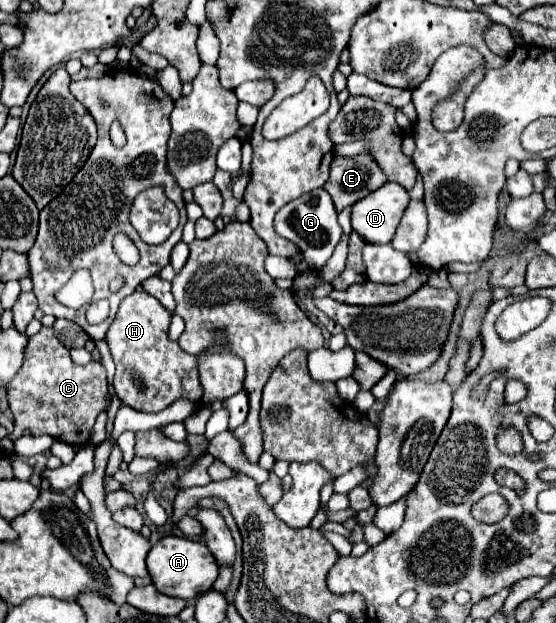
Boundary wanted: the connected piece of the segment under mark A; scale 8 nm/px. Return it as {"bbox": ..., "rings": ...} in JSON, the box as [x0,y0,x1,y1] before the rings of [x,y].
{"bbox":[146,536,218,600],"rings":[[[166,536],[158,540],[148,552],[146,566],[152,576],[152,584],[158,592],[184,600],[194,600],[196,596],[208,592],[214,580],[218,578],[218,566],[212,558],[212,552],[202,542],[184,536]]]}

